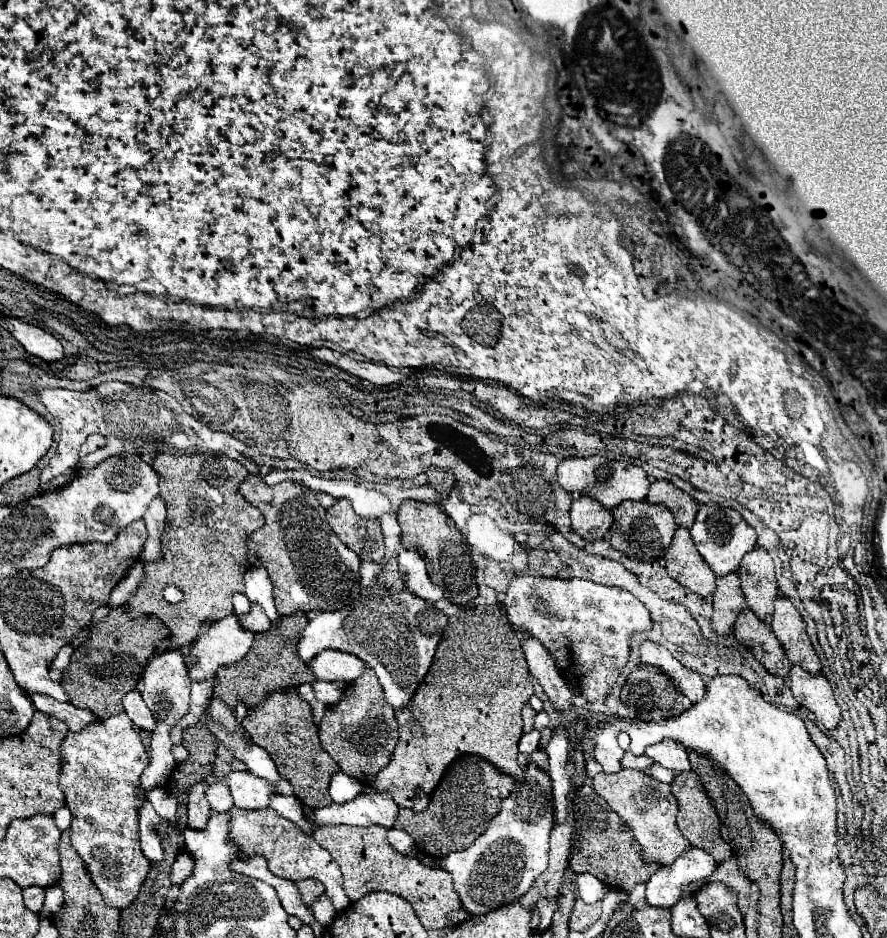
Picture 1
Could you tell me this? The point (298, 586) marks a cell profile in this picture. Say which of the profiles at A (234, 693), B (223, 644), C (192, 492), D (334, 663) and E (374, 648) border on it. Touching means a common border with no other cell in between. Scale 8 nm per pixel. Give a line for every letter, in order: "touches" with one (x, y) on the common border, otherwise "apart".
A: touches (302, 613)
B: apart
C: touches (258, 510)
D: apart
E: touches (339, 608)

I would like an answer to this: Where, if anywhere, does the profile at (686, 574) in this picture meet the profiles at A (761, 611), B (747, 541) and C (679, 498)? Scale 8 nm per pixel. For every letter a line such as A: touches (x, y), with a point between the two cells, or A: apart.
A: apart
B: touches (699, 554)
C: touches (683, 528)

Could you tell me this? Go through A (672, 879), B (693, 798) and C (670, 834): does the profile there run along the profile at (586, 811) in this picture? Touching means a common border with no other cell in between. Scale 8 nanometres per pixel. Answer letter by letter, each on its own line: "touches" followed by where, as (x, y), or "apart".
A: touches (652, 875)
B: apart
C: touches (624, 824)

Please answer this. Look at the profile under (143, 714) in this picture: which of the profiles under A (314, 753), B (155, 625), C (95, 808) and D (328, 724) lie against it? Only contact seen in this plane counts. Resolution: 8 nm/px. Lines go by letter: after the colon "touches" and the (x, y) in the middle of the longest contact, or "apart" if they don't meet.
A: apart
B: touches (124, 695)
C: touches (130, 719)
D: apart

